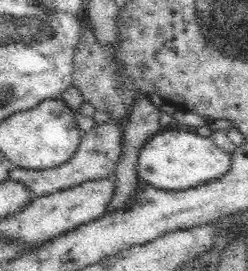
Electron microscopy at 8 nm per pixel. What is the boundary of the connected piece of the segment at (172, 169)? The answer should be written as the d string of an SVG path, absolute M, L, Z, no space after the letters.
M162 128L140 149L136 171L140 179L156 189L178 191L206 184L223 176L230 168L231 154L222 151L209 137L202 137L193 129L183 131Z

